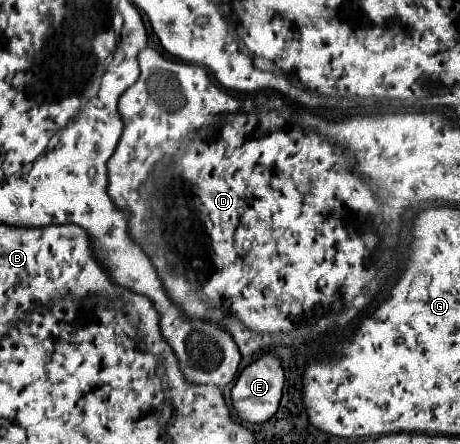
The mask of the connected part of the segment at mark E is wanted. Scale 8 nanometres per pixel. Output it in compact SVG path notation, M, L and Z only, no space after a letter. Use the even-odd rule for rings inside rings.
M265 354L259 360L251 362L235 380L235 386L231 390L231 404L237 410L239 420L249 422L249 424L263 424L267 420L271 420L279 408L279 400L281 400L281 390L285 384L285 376L283 376L283 368L277 356L273 354Z

